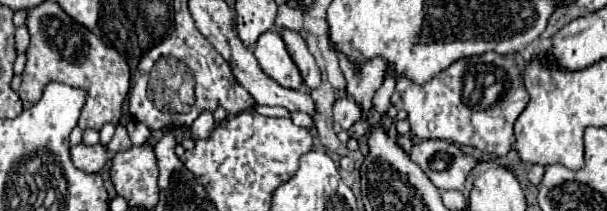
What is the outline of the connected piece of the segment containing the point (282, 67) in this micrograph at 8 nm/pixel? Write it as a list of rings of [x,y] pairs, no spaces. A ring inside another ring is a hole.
[[[276,31],[262,33],[256,45],[252,47],[252,51],[254,51],[254,57],[258,59],[260,69],[270,79],[274,79],[278,85],[286,89],[296,89],[296,91],[302,89],[304,81],[300,77],[300,71],[294,65],[282,37]]]

